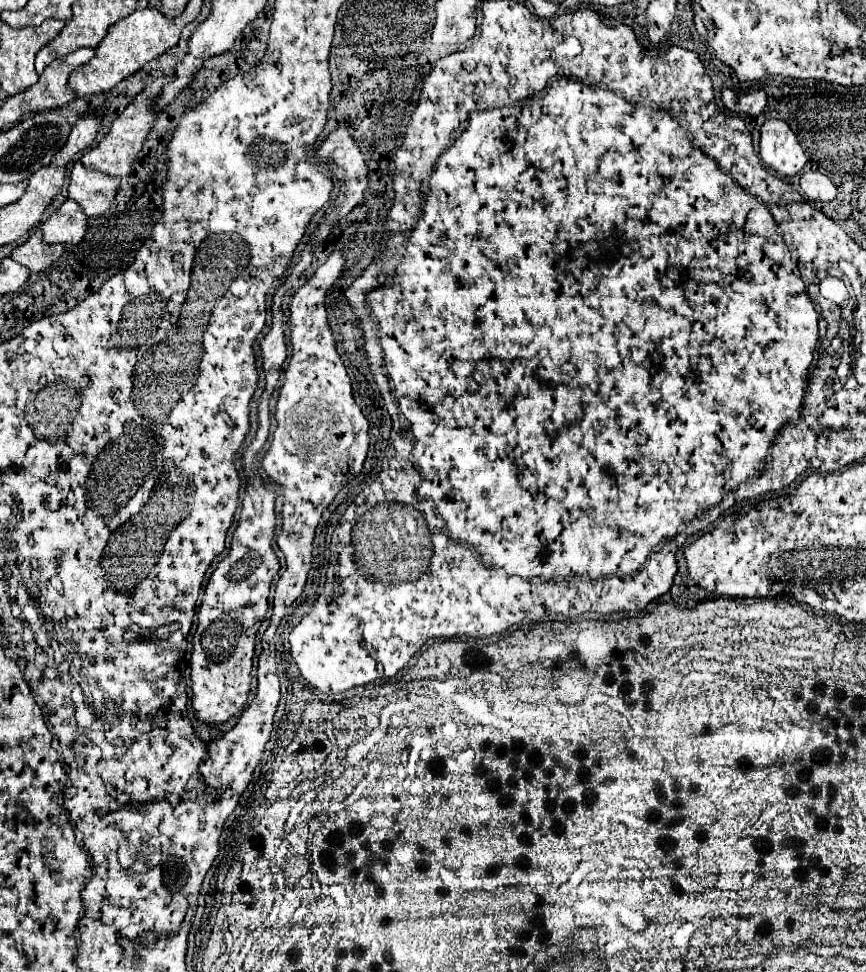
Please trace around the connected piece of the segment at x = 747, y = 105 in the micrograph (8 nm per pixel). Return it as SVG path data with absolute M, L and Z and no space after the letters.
M724 89L720 99L728 111L746 113L752 117L758 117L766 107L766 93L762 89L754 93L734 93L730 89Z

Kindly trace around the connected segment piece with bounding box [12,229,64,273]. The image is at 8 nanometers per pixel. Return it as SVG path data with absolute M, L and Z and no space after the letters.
M36 229L30 239L22 245L18 245L12 251L12 259L20 261L24 267L28 267L32 273L40 273L46 267L50 267L58 257L64 253L62 245L48 245L42 239L42 231Z

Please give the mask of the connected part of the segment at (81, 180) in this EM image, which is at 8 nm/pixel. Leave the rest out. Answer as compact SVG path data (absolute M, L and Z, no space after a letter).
M80 161L74 163L70 173L68 197L84 209L88 217L104 215L120 189L120 177L106 175L98 169L86 169Z

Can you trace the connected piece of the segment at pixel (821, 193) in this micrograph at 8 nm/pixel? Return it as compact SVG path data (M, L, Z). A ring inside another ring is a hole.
M804 171L800 175L800 189L804 197L814 203L828 203L836 199L836 193L838 193L834 183L820 171Z

